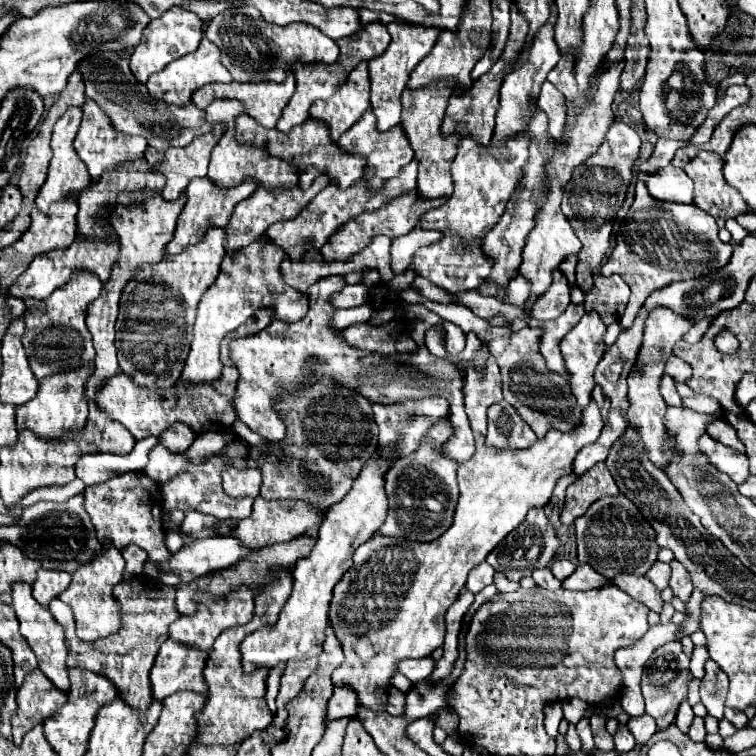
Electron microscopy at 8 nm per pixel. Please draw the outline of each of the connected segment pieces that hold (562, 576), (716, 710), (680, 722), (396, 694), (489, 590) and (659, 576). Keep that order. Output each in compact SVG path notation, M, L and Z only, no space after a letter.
M557 559L551 567L551 572L560 581L565 581L567 575L571 575L575 571L575 565L567 559Z
M707 661L705 677L701 681L701 703L707 707L707 713L713 715L715 719L723 719L727 687L729 687L727 675L719 669L715 661Z
M683 701L681 705L679 705L679 711L677 711L677 719L675 719L675 725L681 729L681 731L687 731L689 729L689 725L691 725L691 721L693 721L693 709L691 709L691 705L687 703L687 701Z
M391 687L391 693L389 693L389 703L387 703L387 713L391 715L403 715L405 711L405 693Z
M489 585L489 587L485 587L485 589L481 589L477 595L475 595L475 605L473 605L473 611L477 609L477 607L481 607L483 603L487 603L487 601L491 601L493 597L495 597L495 585Z
M657 561L651 569L649 569L649 573L647 573L647 577L655 583L655 587L659 589L659 591L663 591L665 587L667 587L667 583L669 583L669 577L671 577L671 569L669 569L669 565L667 563L661 563L661 561Z

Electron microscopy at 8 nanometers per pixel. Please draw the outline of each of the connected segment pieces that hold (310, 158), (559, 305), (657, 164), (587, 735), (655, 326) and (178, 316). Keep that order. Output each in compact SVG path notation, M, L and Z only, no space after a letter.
M239 115L235 121L237 121L237 139L239 141L259 145L265 151L269 151L273 157L283 157L285 161L293 161L299 167L299 171L301 171L299 187L301 189L307 189L313 183L313 179L321 173L327 173L331 179L339 179L339 187L347 187L353 181L363 177L365 157L345 153L335 141L331 141L329 127L323 125L323 121L309 117L303 125L297 125L289 133L279 133L279 129L267 129L267 127L259 125L255 119L251 119L249 115L245 115L245 117Z
M559 271L555 273L555 277L553 277L551 287L543 293L543 297L539 297L535 301L535 305L529 309L529 315L531 317L535 317L535 319L555 319L571 303L569 301L569 285L567 285L567 279Z
M659 137L659 139L657 139L657 145L655 145L655 149L653 149L653 155L651 155L647 161L643 161L643 163L639 165L639 169L641 169L643 173L657 173L659 169L663 169L663 167L667 167L667 165L671 163L673 153L675 153L681 145L687 145L687 143L679 143L679 141L671 141L671 139Z
M581 719L577 723L577 733L581 739L581 751L589 753L589 749L593 749L593 737L591 737L591 729L589 729L589 719Z
M653 309L647 317L647 323L645 323L645 337L643 337L641 351L639 351L636 362L627 378L628 399L631 403L629 421L637 429L639 437L643 441L643 447L649 455L649 461L661 471L667 469L667 465L673 461L673 455L679 453L679 449L677 449L673 437L669 435L669 431L663 423L667 405L665 405L663 397L659 395L659 379L665 371L667 357L673 355L673 345L683 339L683 335L691 329L693 323L695 323L695 319L687 321L683 315L677 315L671 309Z
M213 227L197 245L187 247L183 253L139 267L135 277L125 285L117 317L117 357L121 371L129 373L135 383L165 387L167 381L177 381L181 377L193 337L197 303L219 275L223 257L225 229Z

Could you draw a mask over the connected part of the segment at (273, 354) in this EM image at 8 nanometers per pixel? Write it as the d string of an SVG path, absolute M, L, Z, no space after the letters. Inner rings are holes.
M335 275L323 277L307 289L309 313L301 321L285 323L277 319L257 335L241 337L229 343L229 357L239 371L235 397L233 397L233 409L237 417L267 441L279 441L283 439L285 429L283 429L283 421L279 421L279 415L273 411L273 401L277 391L293 389L295 383L307 377L309 369L315 375L331 375L331 377L345 375L345 385L355 389L357 393L363 393L363 397L367 397L369 401L401 401L403 397L419 399L419 397L429 397L431 393L439 393L447 397L451 405L449 419L453 423L453 437L447 441L447 445L443 445L443 455L455 459L457 463L467 461L475 451L475 443L473 443L473 433L467 415L463 413L463 381L459 379L459 371L455 369L455 365L431 355L431 371L427 369L427 373L419 373L415 367L391 363L391 359L385 359L377 353L367 353L349 347L343 339L339 339L339 331L329 327L329 321L333 317L329 295L339 291L341 287L345 287L343 277L335 277ZM307 359L317 359L317 363L309 367Z

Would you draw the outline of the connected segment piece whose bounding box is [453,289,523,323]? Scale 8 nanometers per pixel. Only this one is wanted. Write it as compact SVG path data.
M477 289L467 291L467 293L455 293L453 303L469 307L481 319L491 319L491 317L495 317L499 313L507 313L507 321L511 323L515 317L523 317L521 309L507 309L507 305L499 303L495 297L481 295Z

